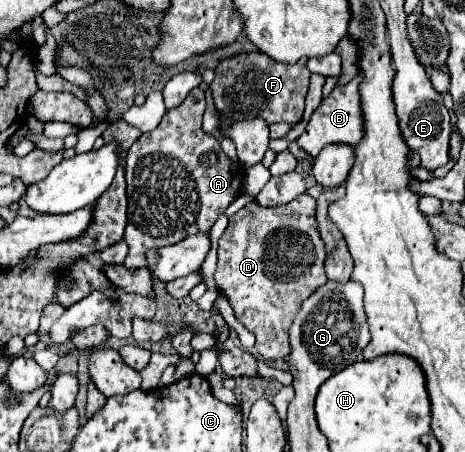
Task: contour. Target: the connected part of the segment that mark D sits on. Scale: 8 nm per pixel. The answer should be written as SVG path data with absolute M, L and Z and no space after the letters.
M301 194L299 198L291 200L285 206L275 206L275 208L265 208L259 206L257 202L249 202L243 206L235 216L229 218L229 226L219 238L219 248L217 248L217 272L215 272L215 282L221 294L227 296L235 318L255 334L255 350L265 358L265 360L277 360L285 358L291 352L289 346L289 328L301 308L301 304L327 282L323 262L325 262L325 250L323 242L317 232L317 222L315 222L315 198L309 194Z

